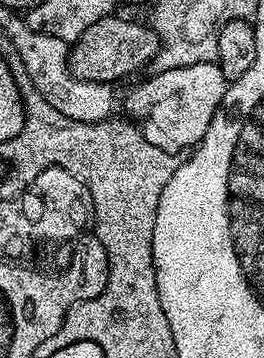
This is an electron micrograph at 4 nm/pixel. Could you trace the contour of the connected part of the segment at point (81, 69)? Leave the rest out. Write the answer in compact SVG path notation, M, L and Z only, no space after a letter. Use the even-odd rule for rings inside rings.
M120 16L103 17L82 31L70 49L70 68L75 77L87 81L117 83L123 77L138 72L143 65L151 66L155 62L160 40L151 24L139 25L136 21L127 21Z

